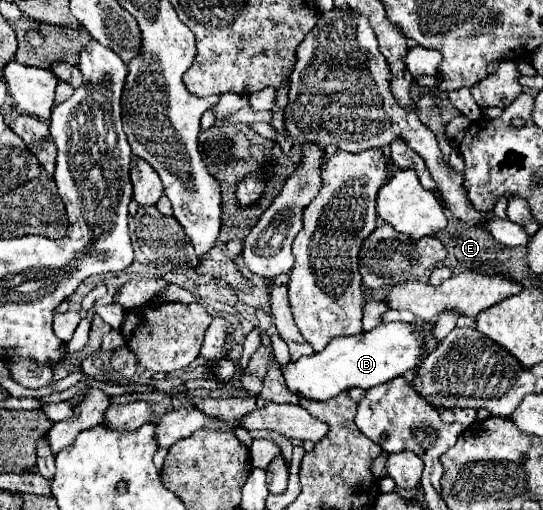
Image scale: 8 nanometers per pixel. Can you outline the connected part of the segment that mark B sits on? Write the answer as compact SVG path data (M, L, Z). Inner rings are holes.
M390 322L380 324L370 332L360 332L352 336L334 338L328 348L322 352L314 352L310 356L302 356L298 362L288 362L282 366L282 376L286 380L286 386L292 394L304 400L330 400L338 396L340 392L346 392L350 388L362 388L368 390L372 386L384 384L396 376L406 376L406 372L414 370L418 366L420 354L430 354L438 342L434 340L430 326L410 326L402 322ZM422 330L424 340L418 340L412 332Z

